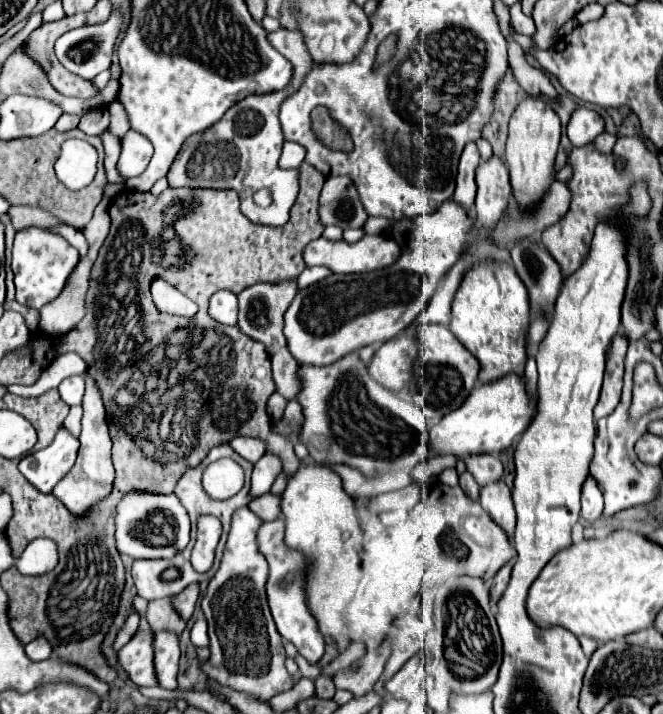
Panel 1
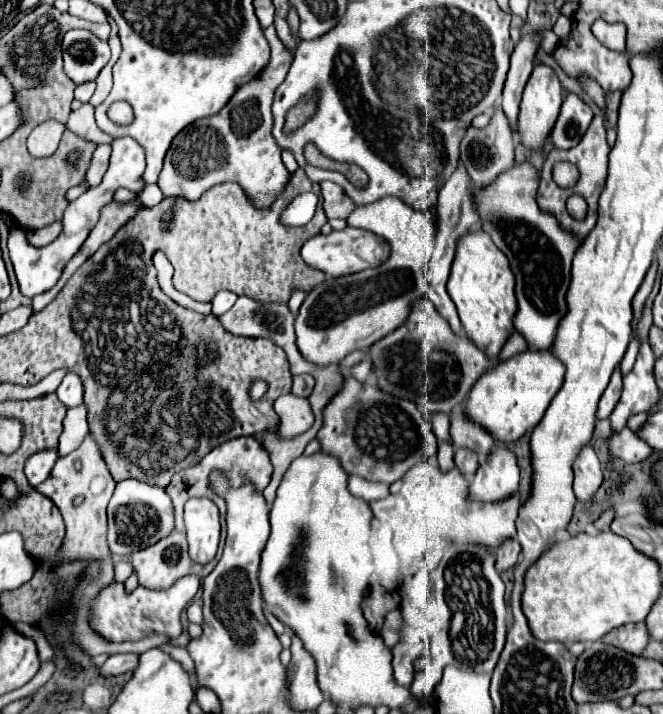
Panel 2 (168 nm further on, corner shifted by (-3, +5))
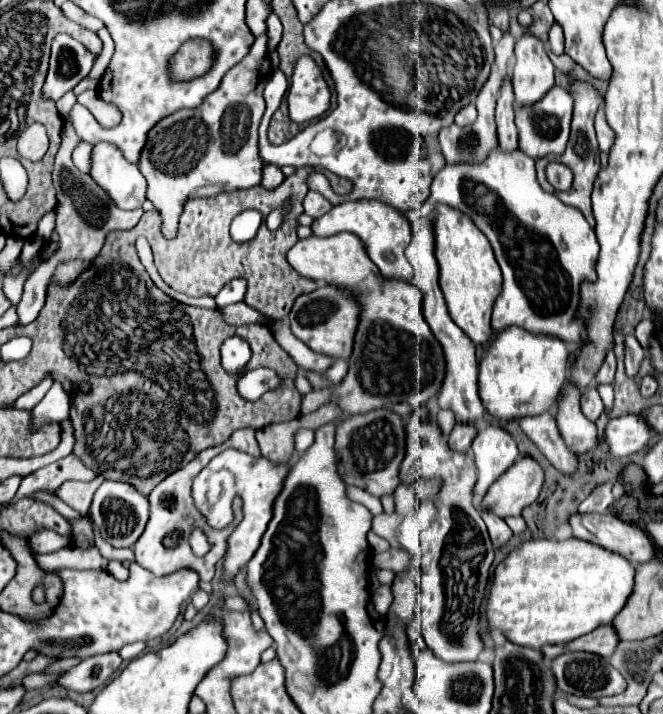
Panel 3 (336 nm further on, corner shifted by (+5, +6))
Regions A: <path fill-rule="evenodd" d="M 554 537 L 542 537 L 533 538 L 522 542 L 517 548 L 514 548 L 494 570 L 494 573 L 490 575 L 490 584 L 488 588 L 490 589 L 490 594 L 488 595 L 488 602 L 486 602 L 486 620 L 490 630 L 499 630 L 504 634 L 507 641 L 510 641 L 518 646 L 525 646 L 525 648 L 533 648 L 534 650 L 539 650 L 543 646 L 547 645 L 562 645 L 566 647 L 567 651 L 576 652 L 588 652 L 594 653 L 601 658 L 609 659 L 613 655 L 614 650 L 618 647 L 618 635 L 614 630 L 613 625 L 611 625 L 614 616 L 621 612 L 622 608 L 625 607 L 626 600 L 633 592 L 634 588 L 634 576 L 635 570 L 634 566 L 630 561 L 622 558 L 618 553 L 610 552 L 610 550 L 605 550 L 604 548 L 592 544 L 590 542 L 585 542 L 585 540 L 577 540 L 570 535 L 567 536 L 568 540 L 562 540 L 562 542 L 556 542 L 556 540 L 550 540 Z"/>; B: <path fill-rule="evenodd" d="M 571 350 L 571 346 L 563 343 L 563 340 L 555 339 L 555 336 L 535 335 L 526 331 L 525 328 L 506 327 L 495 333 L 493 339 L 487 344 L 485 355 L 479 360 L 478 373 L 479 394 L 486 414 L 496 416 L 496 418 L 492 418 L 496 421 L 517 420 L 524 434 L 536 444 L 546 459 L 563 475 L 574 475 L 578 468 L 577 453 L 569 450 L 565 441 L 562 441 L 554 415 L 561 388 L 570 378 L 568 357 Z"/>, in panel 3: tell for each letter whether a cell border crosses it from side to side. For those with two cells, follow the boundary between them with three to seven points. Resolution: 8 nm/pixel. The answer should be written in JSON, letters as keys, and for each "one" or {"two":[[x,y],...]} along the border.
{"A":{"two":[[610,625],[602,624],[592,631],[572,639],[566,646]]},"B":{"two":[[553,413],[543,411],[540,414],[524,415],[516,419]]}}

